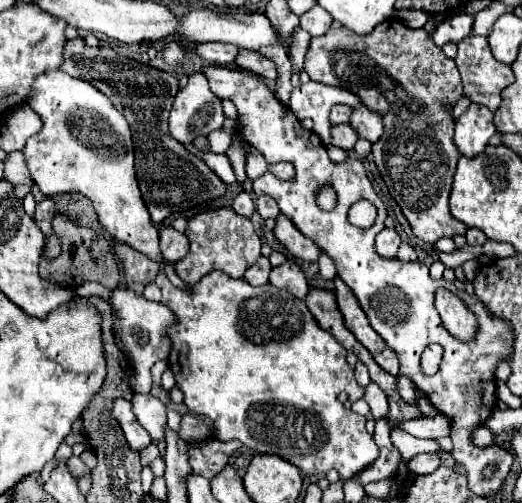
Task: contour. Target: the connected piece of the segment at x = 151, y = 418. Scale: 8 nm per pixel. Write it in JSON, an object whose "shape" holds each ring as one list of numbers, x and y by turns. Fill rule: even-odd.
{"shape":[[134,394,132,397,132,411,140,425,150,433,154,441,164,437,164,425,167,424,166,406,151,394]]}

